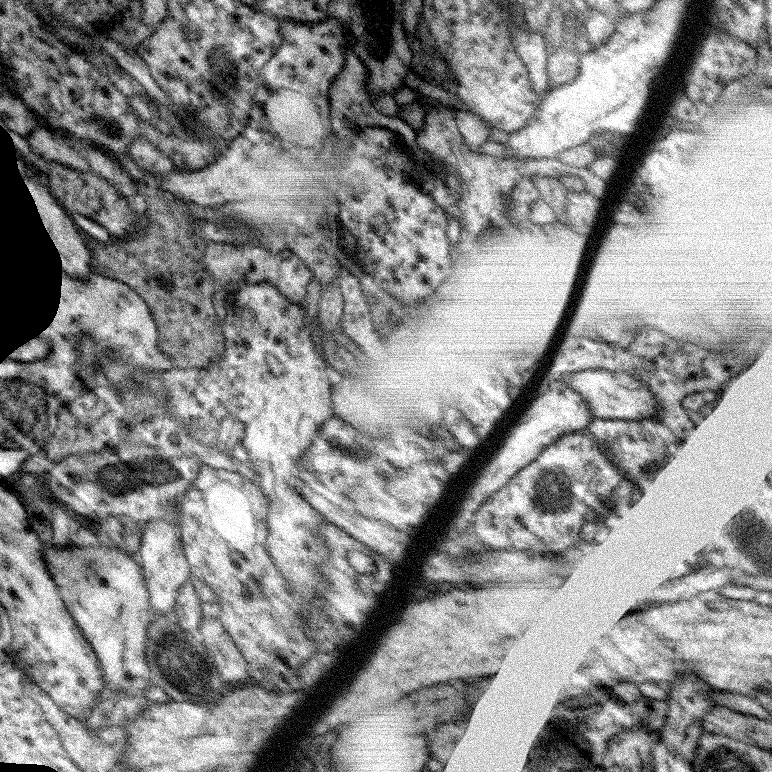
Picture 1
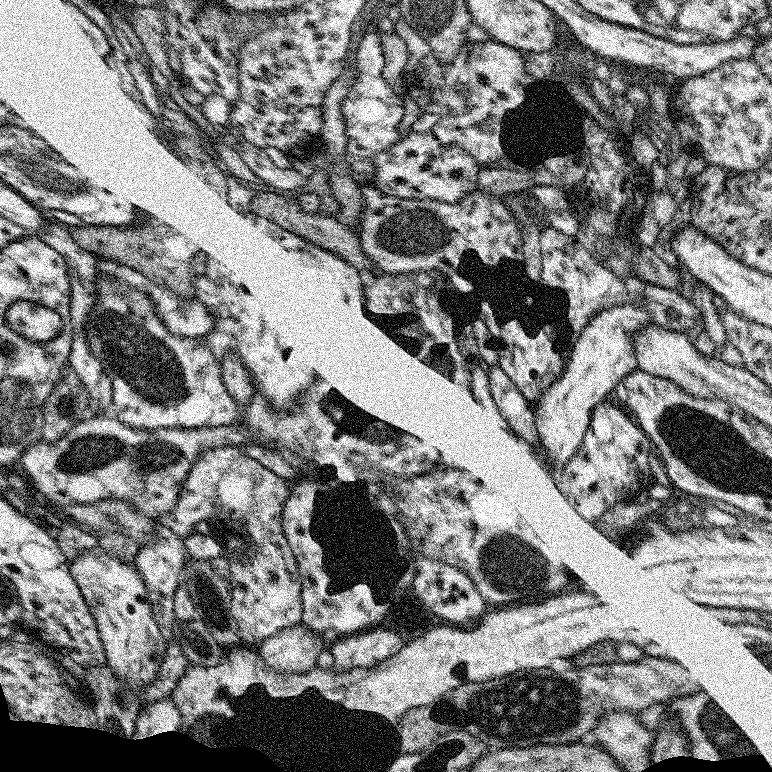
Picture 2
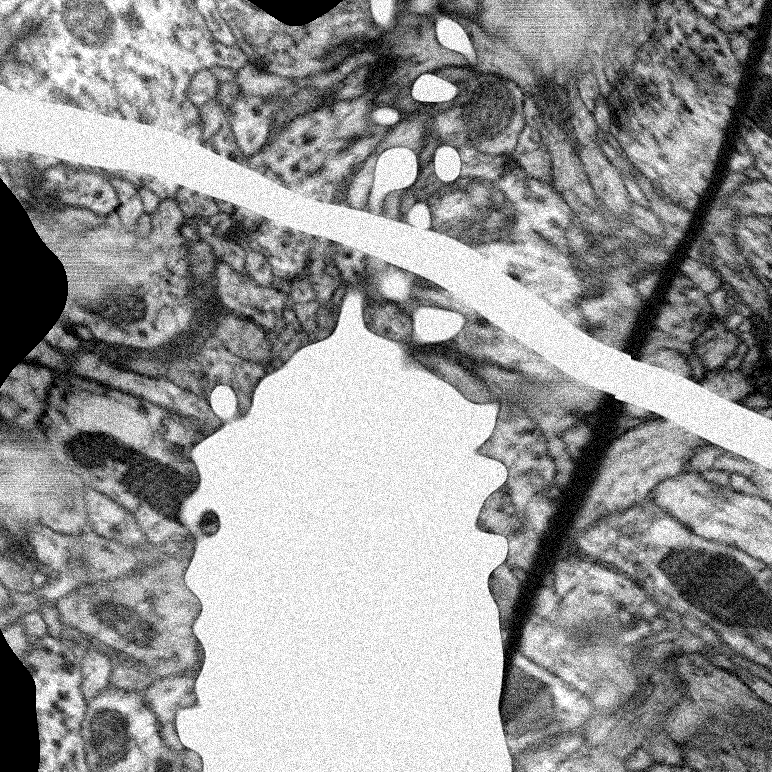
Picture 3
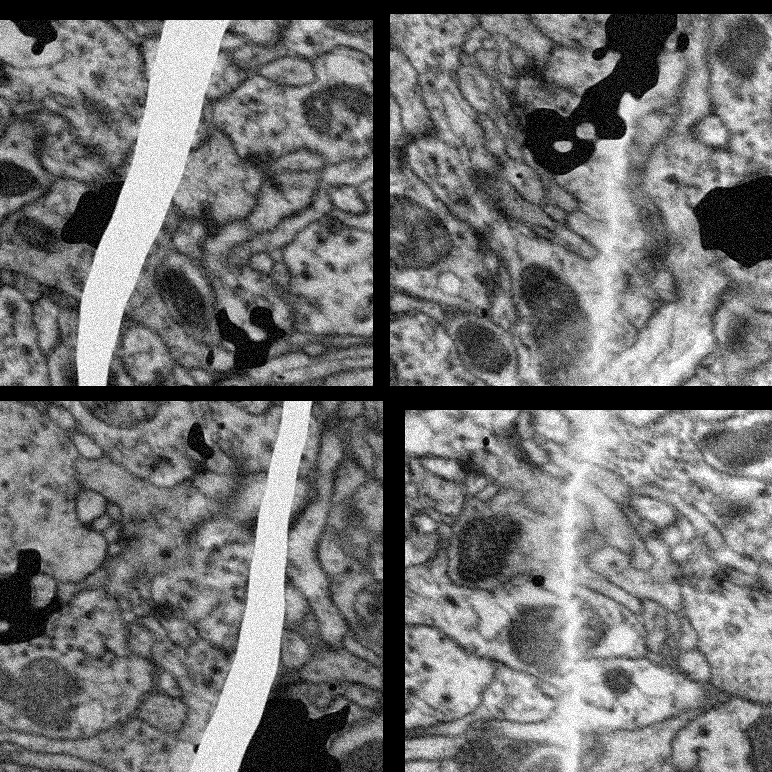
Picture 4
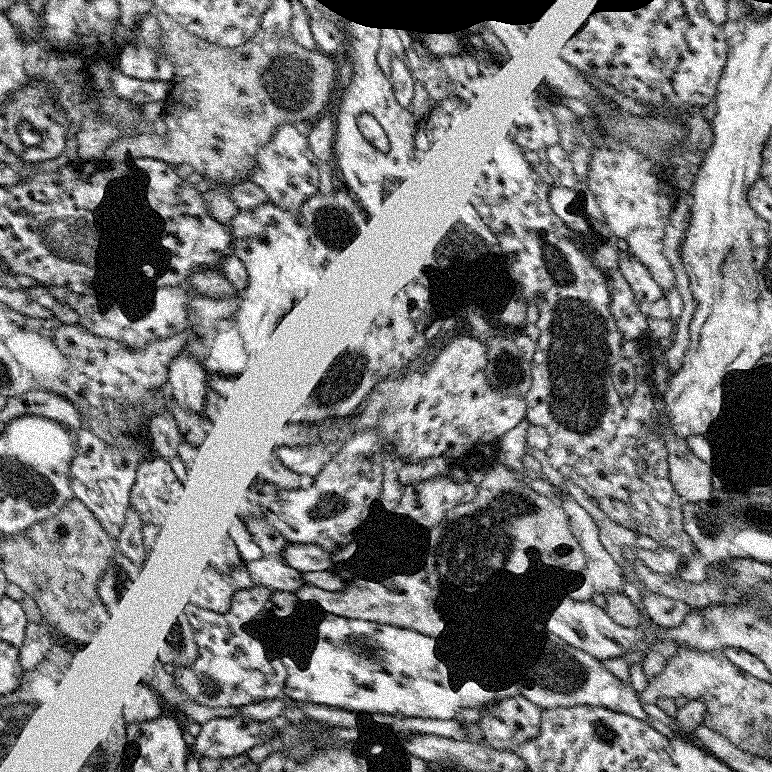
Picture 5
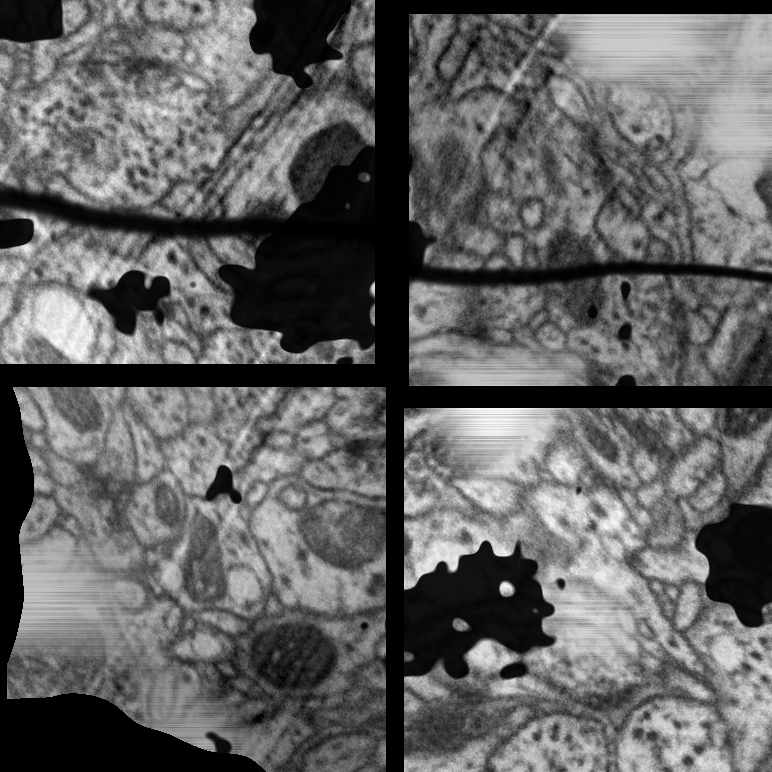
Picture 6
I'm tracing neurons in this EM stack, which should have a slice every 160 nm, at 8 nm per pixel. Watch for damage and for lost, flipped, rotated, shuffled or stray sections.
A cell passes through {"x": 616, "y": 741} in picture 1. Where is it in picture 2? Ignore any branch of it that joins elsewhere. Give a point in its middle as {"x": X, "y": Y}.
{"x": 619, "y": 732}

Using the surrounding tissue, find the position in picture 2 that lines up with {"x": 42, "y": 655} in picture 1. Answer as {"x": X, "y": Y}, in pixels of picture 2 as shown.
{"x": 65, "y": 623}

